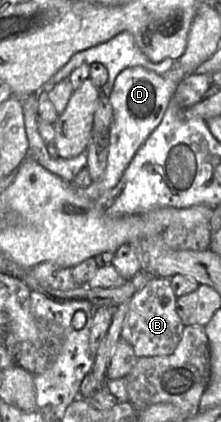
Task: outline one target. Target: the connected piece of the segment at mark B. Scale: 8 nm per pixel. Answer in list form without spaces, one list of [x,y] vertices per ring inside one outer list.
[[[153,276],[128,302],[129,308],[123,322],[121,338],[134,350],[136,357],[171,355],[178,346],[184,325],[176,311],[177,297],[169,278]]]

